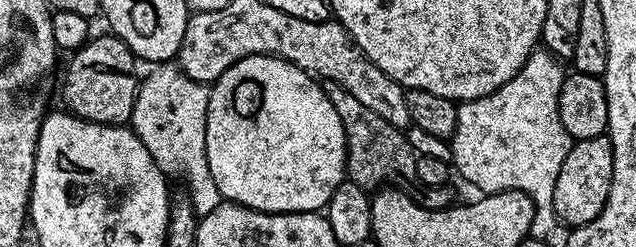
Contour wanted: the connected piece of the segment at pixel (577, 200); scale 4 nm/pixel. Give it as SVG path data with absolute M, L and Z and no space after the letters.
M603 135L574 141L568 151L568 159L564 159L564 167L560 167L560 175L556 175L556 191L552 191L552 203L559 221L567 227L587 225L604 211L608 191L612 187L612 163L614 148L609 136Z

